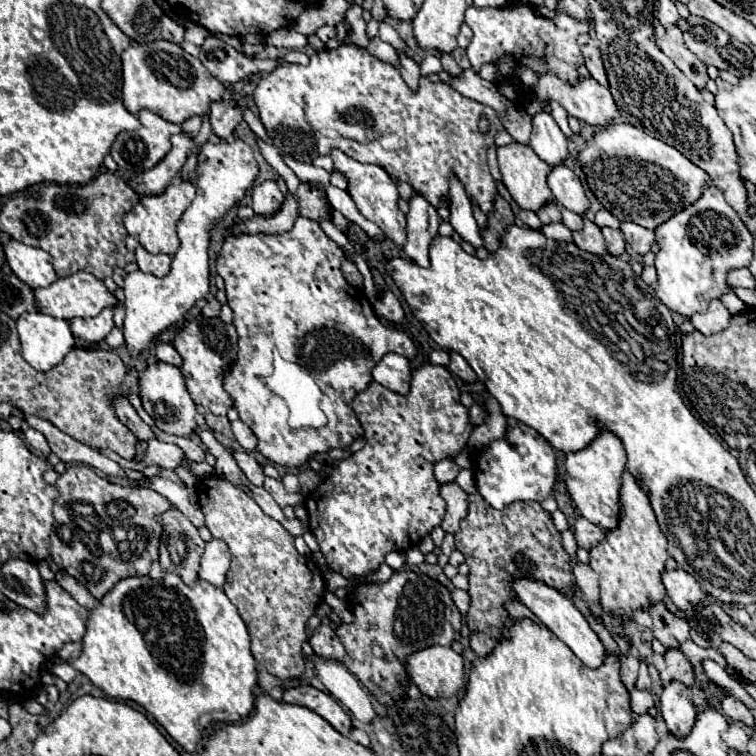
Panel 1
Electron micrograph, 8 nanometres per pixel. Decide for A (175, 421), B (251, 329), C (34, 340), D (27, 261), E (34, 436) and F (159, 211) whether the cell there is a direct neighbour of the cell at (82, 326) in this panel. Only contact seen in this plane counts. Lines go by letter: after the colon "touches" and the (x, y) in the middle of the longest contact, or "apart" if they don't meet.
A: apart
B: apart
C: touches (70, 330)
D: apart
E: apart
F: apart

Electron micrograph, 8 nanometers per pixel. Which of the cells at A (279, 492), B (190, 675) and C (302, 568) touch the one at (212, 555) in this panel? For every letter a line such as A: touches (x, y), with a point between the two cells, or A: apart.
A: apart
B: touches (209, 582)
C: touches (230, 554)

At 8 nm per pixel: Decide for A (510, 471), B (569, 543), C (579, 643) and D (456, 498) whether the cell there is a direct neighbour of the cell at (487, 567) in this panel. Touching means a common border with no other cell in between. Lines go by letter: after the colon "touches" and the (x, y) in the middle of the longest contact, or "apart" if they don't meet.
A: touches (505, 506)
B: touches (565, 550)
C: touches (540, 582)
D: touches (465, 516)

